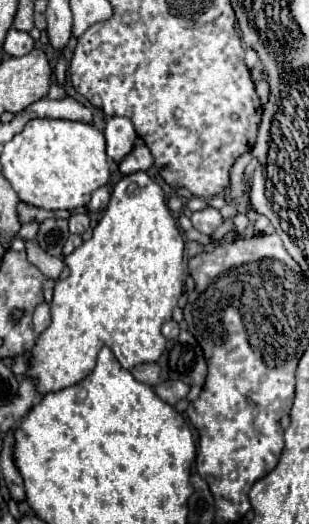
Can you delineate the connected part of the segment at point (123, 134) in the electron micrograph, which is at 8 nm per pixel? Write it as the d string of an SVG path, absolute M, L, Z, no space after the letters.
M109 117L103 133L107 139L107 155L115 163L123 161L135 149L137 133L127 117Z

